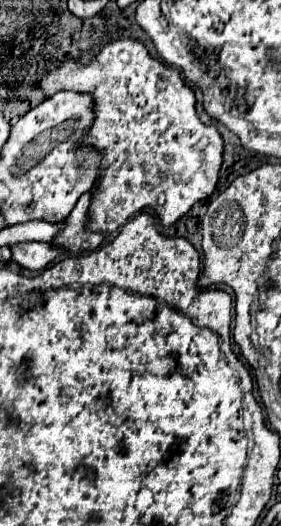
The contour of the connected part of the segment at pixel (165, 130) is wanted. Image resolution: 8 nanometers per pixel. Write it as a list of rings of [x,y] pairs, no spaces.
[[[121,38],[101,49],[97,59],[89,65],[65,61],[55,73],[49,73],[41,79],[41,87],[47,97],[55,91],[89,91],[95,99],[95,123],[89,135],[81,143],[95,145],[105,149],[101,163],[101,179],[97,193],[91,203],[91,229],[103,231],[105,235],[115,231],[121,223],[135,215],[143,207],[151,207],[159,213],[163,225],[173,225],[181,215],[185,215],[195,201],[205,199],[215,189],[221,167],[223,139],[213,125],[201,123],[195,113],[195,95],[185,85],[179,75],[179,69],[167,67],[161,61],[149,57],[147,49],[133,38]]]

